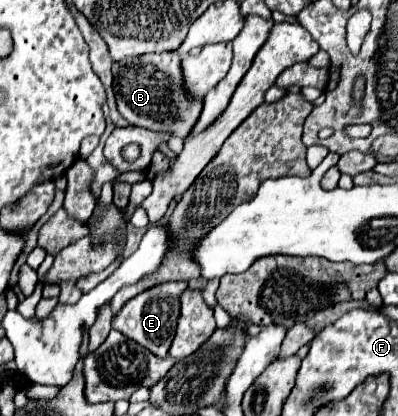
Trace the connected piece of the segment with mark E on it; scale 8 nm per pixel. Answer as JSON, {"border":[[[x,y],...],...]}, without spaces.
{"border":[[[176,281],[176,283],[156,285],[140,295],[136,295],[120,309],[120,313],[112,321],[112,327],[118,329],[120,333],[124,333],[126,337],[130,337],[132,341],[136,341],[138,345],[146,347],[154,355],[166,357],[170,343],[174,339],[174,333],[176,333],[176,321],[180,315],[180,291],[182,289],[186,289],[186,283]]]}

